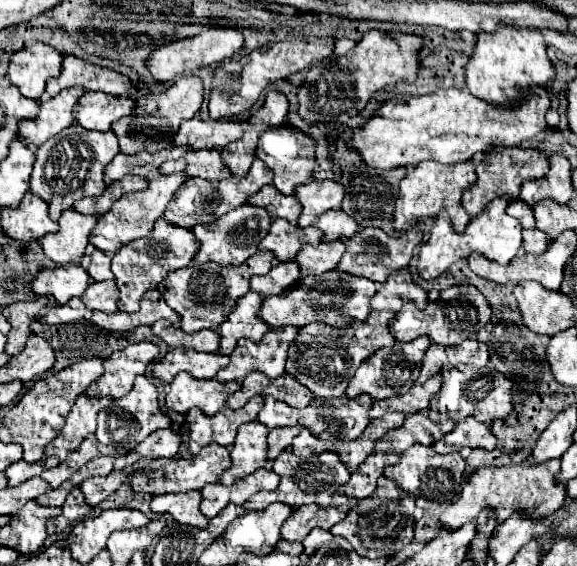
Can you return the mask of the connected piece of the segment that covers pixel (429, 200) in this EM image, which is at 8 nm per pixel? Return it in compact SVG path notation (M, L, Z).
M423 161L419 165L415 165L407 173L407 177L401 181L399 199L397 199L395 213L393 213L395 227L401 229L405 223L413 221L413 219L437 217L441 207L445 207L449 211L449 217L451 217L455 231L463 231L465 225L471 221L471 217L467 215L465 207L461 205L461 197L463 197L463 191L475 183L475 179L477 179L477 175L475 175L473 161L457 163L457 165L441 165L441 163L433 163L433 161Z

